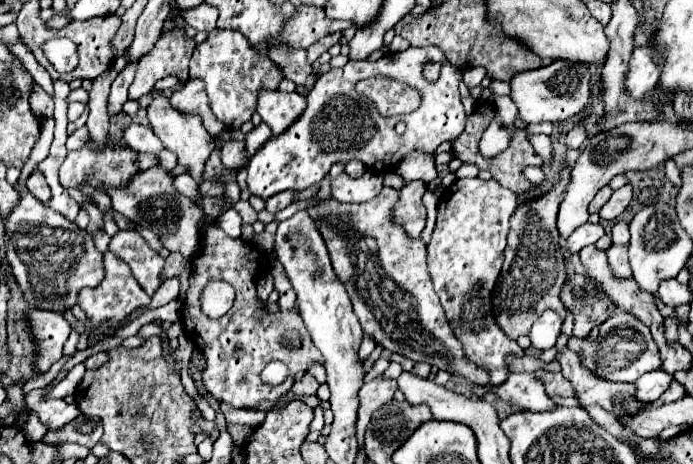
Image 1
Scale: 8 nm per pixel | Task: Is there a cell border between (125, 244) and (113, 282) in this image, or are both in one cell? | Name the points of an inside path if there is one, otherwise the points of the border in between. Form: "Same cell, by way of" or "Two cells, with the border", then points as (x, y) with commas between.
Two cells, with the border (108, 251), (111, 251), (127, 262), (139, 286), (152, 297)

